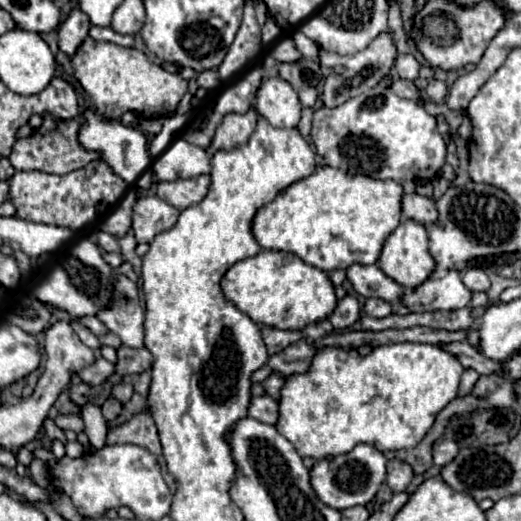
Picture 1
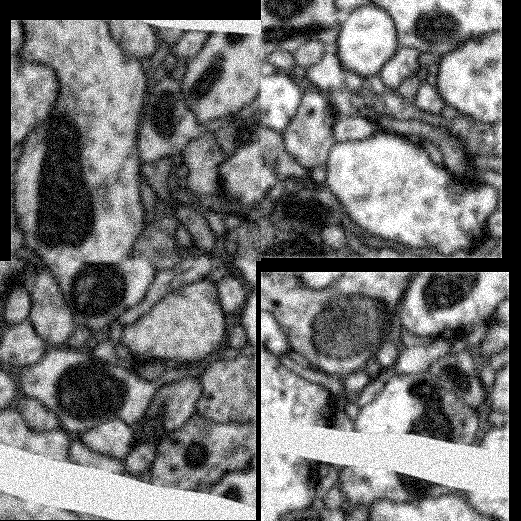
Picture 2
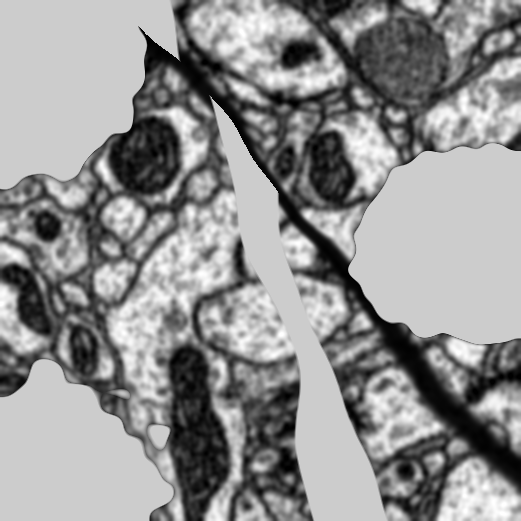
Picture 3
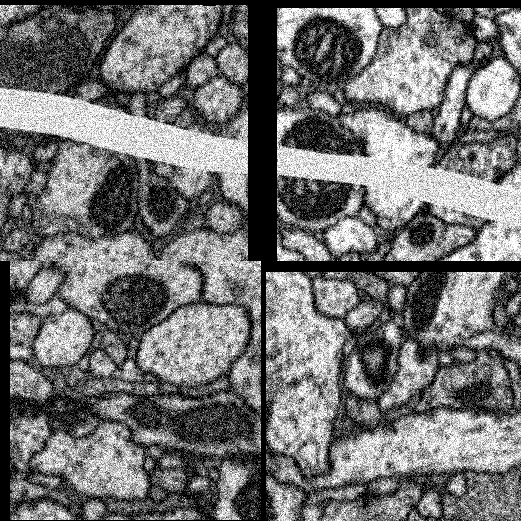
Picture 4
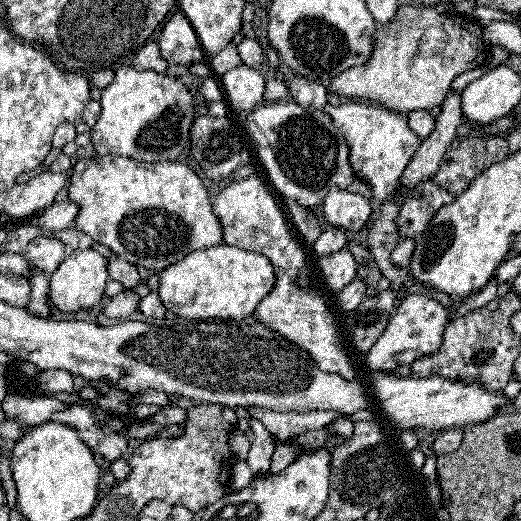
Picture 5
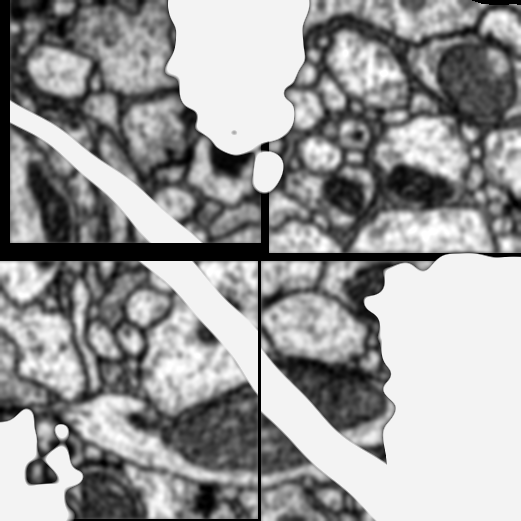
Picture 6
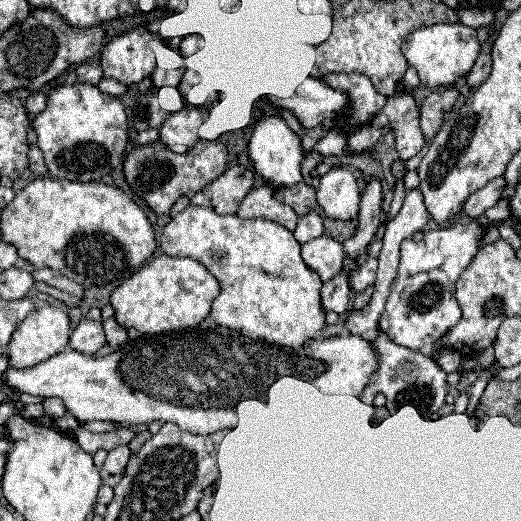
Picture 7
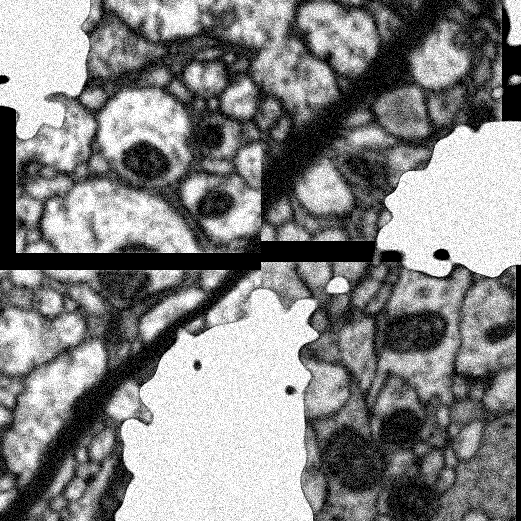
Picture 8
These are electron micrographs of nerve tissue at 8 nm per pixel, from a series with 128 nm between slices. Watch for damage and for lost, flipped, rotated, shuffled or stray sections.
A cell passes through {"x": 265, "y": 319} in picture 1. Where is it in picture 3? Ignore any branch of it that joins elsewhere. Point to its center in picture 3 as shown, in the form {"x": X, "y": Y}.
{"x": 267, "y": 322}

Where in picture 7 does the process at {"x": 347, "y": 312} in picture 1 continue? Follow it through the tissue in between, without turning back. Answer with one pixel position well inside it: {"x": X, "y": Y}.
{"x": 118, "y": 336}

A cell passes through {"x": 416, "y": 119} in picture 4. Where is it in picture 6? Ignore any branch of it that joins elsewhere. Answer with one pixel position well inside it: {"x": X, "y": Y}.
{"x": 103, "y": 106}

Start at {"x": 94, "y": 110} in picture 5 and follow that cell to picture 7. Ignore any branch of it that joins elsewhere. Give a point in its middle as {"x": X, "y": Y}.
{"x": 37, "y": 161}

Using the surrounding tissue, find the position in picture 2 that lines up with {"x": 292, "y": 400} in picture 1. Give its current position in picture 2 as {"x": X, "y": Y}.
{"x": 488, "y": 197}

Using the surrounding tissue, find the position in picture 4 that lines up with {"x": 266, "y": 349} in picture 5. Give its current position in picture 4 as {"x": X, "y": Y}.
{"x": 237, "y": 410}

